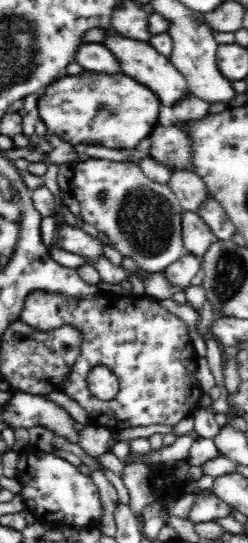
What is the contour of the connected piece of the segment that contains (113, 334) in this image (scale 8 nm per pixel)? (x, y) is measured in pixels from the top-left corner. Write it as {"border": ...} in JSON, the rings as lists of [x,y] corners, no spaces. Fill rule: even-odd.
{"border":[[[37,290],[27,296],[24,307],[21,321],[33,328],[47,332],[66,324],[72,324],[82,332],[84,339],[80,355],[78,355],[76,363],[72,365],[72,373],[62,383],[62,388],[64,388],[64,393],[76,399],[88,411],[94,424],[106,426],[111,430],[154,423],[176,425],[184,417],[192,415],[197,410],[198,403],[205,392],[196,376],[199,356],[194,350],[192,339],[188,336],[187,325],[152,296],[109,294],[92,299],[92,301],[72,301],[65,295],[40,293]],[[98,364],[108,366],[118,376],[120,388],[114,399],[106,401],[98,399],[87,386],[88,370]]]}

